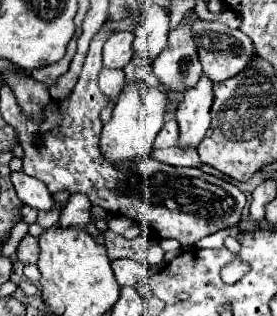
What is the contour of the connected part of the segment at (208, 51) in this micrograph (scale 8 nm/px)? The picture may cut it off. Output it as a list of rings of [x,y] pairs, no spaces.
[[[196,19],[194,21],[194,37],[196,37],[198,55],[200,55],[200,63],[204,67],[204,73],[216,83],[226,81],[230,77],[242,73],[242,69],[246,69],[246,65],[250,65],[250,57],[254,57],[254,53],[256,53],[250,37],[246,37],[240,29],[230,29],[224,23]]]

